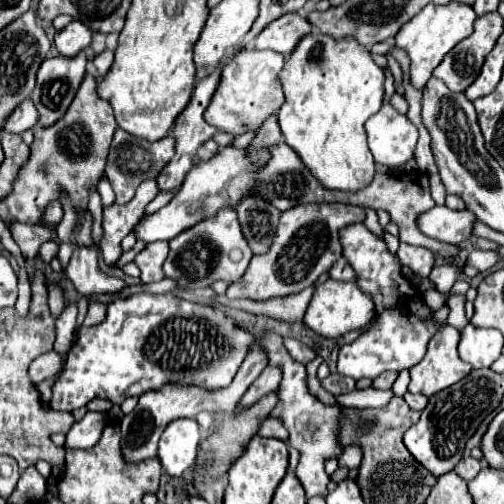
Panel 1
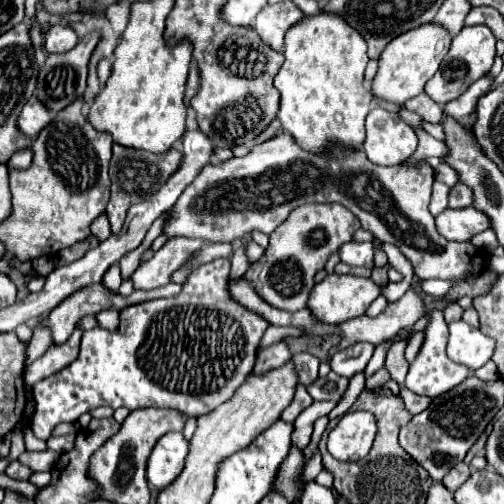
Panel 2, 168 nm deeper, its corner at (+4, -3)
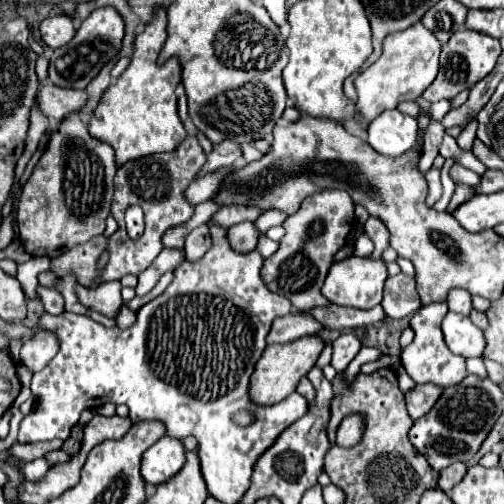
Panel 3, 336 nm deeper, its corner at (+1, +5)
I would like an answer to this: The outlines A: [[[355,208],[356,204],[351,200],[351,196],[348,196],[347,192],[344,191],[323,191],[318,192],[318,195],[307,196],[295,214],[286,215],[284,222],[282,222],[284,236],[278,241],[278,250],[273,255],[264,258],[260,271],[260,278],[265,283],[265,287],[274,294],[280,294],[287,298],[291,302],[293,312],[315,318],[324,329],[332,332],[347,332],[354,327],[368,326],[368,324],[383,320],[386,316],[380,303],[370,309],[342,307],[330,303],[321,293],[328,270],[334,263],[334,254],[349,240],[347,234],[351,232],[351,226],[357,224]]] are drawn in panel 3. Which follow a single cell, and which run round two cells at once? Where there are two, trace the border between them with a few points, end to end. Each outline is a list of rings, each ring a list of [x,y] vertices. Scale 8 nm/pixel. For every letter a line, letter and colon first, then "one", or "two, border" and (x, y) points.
A: two, border (330, 303), (310, 307), (301, 312)

